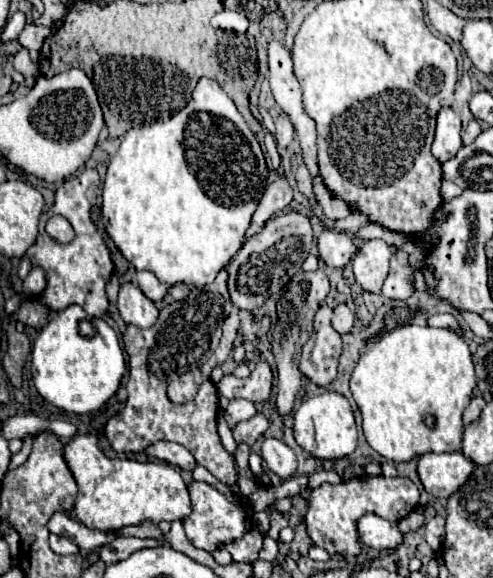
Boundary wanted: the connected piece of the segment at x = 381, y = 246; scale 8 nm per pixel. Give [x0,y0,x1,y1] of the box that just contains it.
[354,240,392,294]

